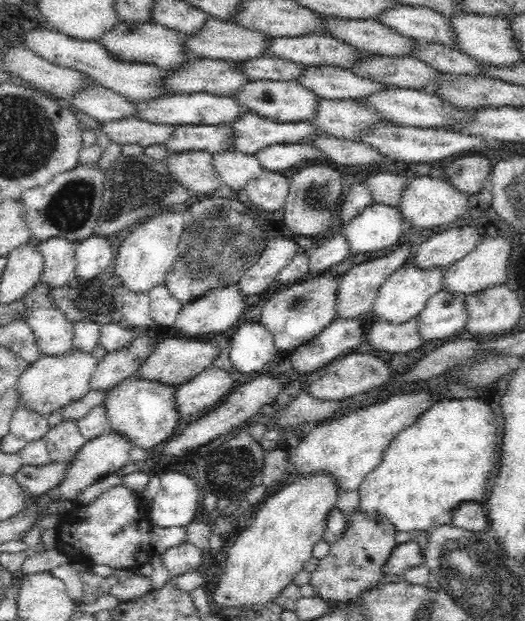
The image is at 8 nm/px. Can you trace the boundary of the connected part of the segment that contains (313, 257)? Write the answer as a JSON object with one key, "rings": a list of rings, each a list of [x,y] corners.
{"rings":[[[337,233],[323,245],[315,247],[309,253],[310,275],[315,273],[325,273],[331,267],[339,265],[345,257],[351,255],[349,242],[343,233]]]}

